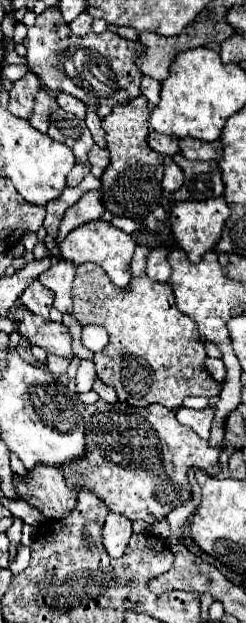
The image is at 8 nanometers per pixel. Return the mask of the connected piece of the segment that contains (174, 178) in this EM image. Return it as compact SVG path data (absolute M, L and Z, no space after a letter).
M165 158L165 174L163 174L161 186L167 192L177 192L183 186L183 170L179 170L173 158Z

